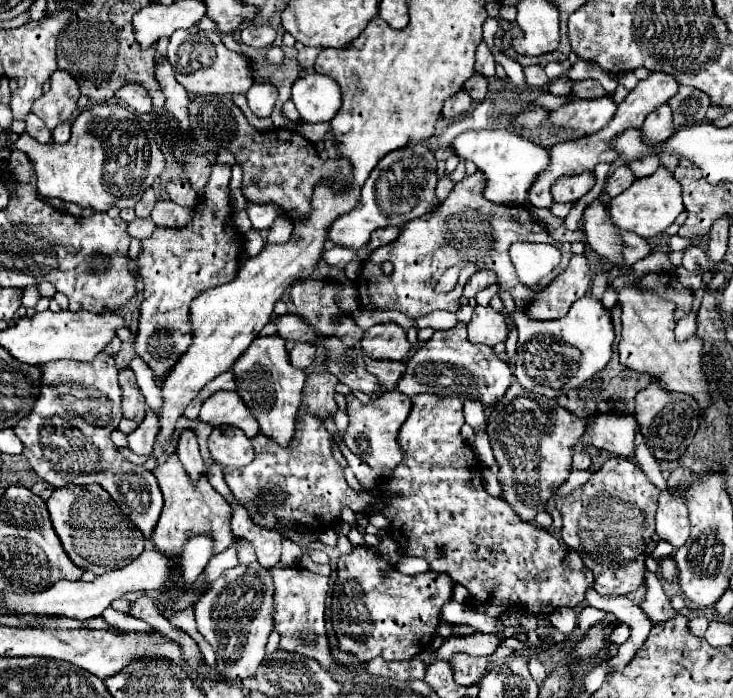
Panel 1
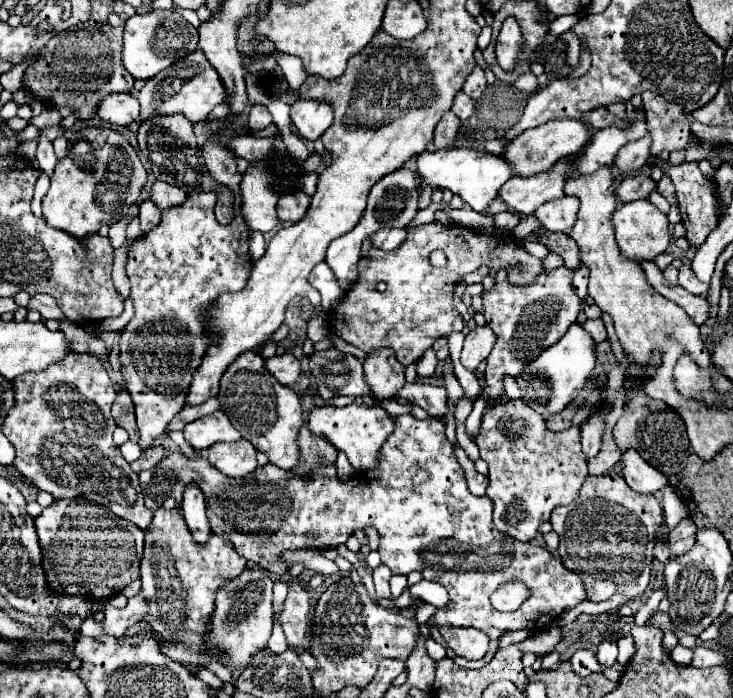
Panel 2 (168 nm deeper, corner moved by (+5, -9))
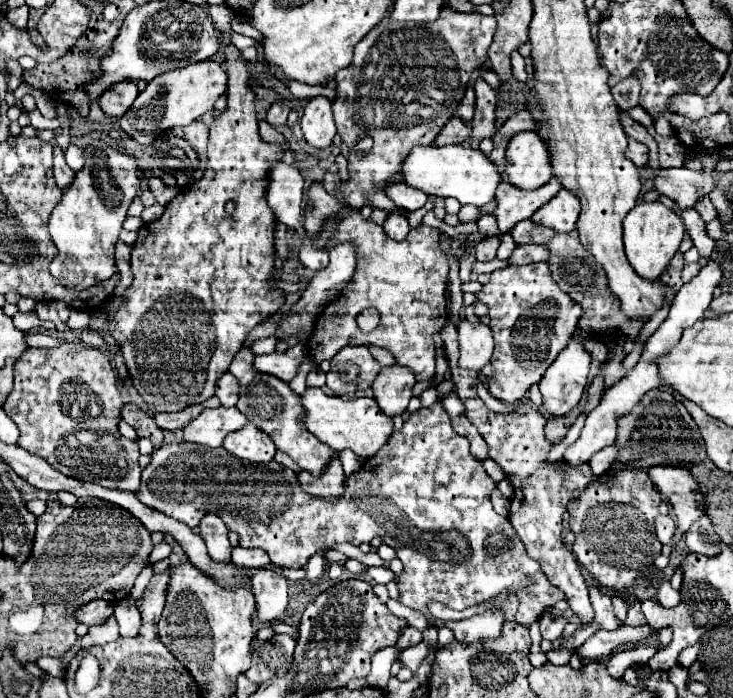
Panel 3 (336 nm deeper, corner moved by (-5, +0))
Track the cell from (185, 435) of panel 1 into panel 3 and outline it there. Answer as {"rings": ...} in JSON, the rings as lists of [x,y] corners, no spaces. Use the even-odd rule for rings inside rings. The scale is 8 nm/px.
{"rings":[[[204,514],[200,520],[200,536],[208,546],[208,554],[216,562],[230,562],[232,546],[228,542],[228,530],[218,514]]]}

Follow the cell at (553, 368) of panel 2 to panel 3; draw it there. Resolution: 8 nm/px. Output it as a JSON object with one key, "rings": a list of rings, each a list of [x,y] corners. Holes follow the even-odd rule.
{"rings":[[[576,334],[570,338],[568,346],[558,354],[558,360],[554,360],[550,364],[550,368],[546,370],[546,374],[542,376],[542,380],[538,382],[540,392],[542,392],[542,410],[550,416],[562,416],[568,414],[582,398],[582,392],[586,388],[588,382],[588,370],[590,370],[590,352],[584,348],[584,336]]]}

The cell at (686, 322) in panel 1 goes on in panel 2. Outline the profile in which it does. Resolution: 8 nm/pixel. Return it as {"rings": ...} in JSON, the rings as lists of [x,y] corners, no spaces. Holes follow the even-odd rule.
{"rings":[[[642,261],[640,267],[646,273],[650,285],[660,295],[664,295],[666,299],[680,305],[696,325],[704,325],[704,321],[710,317],[710,305],[708,305],[708,301],[704,297],[696,297],[696,295],[688,293],[686,289],[682,289],[680,285],[672,285],[670,281],[666,281],[662,271],[652,261]]]}

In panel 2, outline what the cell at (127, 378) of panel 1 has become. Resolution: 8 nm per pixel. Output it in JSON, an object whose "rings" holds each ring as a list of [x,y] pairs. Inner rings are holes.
{"rings":[[[128,391],[118,393],[114,405],[112,405],[112,417],[116,421],[118,427],[124,427],[130,433],[130,441],[138,441],[138,427],[136,427],[136,419],[134,419],[134,403],[128,395]]]}

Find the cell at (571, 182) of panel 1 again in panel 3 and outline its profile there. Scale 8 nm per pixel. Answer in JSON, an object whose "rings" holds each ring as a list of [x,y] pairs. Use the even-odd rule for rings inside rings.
{"rings":[[[562,188],[558,196],[554,196],[548,204],[544,204],[542,208],[538,208],[538,212],[534,212],[532,220],[542,226],[554,228],[556,232],[570,232],[576,228],[578,214],[580,214],[578,196]]]}

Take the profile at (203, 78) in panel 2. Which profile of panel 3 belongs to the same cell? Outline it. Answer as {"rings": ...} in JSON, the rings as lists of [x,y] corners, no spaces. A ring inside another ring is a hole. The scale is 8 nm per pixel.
{"rings":[[[202,60],[180,70],[164,72],[148,82],[148,86],[134,100],[130,112],[118,120],[118,126],[136,142],[150,144],[160,132],[174,126],[186,126],[210,112],[214,102],[226,92],[226,80],[224,68],[214,60]]]}

